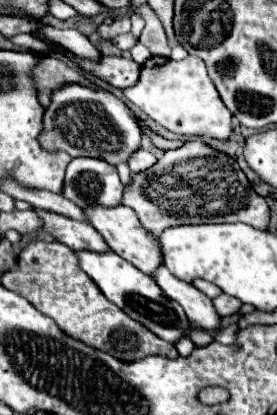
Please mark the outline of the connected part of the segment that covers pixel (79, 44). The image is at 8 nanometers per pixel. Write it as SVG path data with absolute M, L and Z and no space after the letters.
M42 26L40 32L44 32L48 38L52 38L54 42L64 46L77 56L84 56L90 60L96 60L100 56L100 52L94 48L90 40L76 29L59 30L50 28L50 26Z

